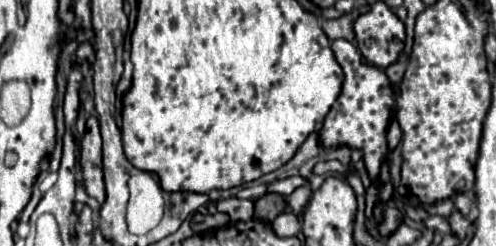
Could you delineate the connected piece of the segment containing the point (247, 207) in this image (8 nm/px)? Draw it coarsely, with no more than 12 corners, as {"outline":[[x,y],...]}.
{"outline":[[236,197],[217,203],[231,221],[253,217],[253,201]]}

